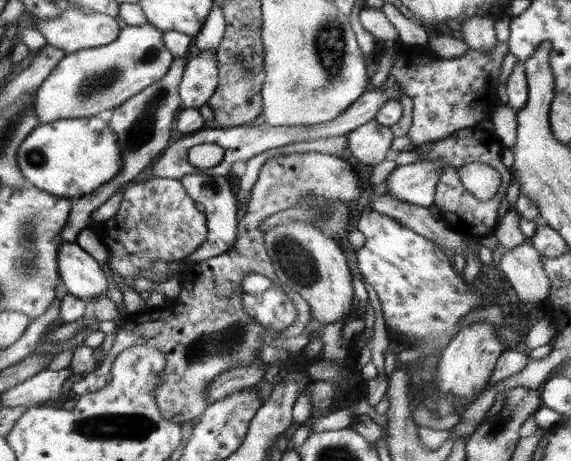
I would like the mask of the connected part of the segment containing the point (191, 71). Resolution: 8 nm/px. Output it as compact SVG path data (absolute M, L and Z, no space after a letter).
M201 51L198 57L189 57L179 85L182 108L202 107L214 95L219 82L218 67L214 53Z

